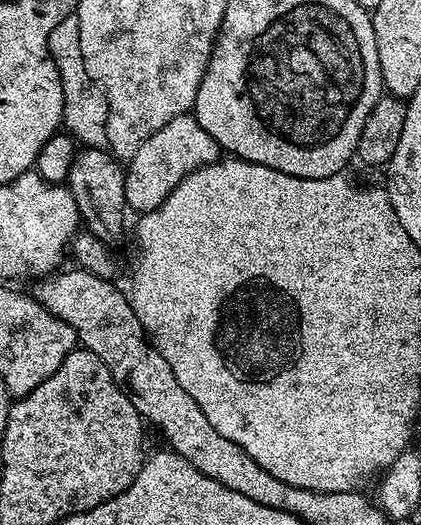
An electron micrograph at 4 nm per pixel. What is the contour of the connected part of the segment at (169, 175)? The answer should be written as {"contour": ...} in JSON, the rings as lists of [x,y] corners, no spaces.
{"contour":[[[188,114],[173,118],[173,122],[165,122],[161,130],[157,130],[145,143],[141,150],[133,154],[133,158],[125,168],[125,198],[128,209],[135,214],[152,212],[157,206],[169,198],[169,194],[193,170],[213,164],[220,159],[221,149],[205,130],[196,122],[194,115]]]}

